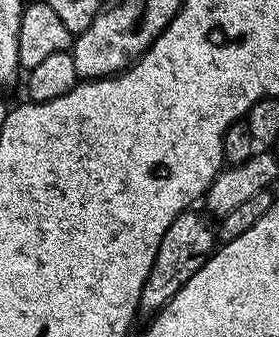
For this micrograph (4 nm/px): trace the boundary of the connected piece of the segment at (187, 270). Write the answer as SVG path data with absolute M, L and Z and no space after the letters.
M194 208L185 210L176 216L176 220L172 220L168 232L164 232L164 240L160 240L160 252L156 252L156 260L152 260L152 272L148 272L148 280L144 280L144 288L140 292L138 308L143 315L146 313L146 316L153 316L169 304L176 292L180 292L180 288L184 288L184 284L188 284L188 280L200 272L200 268L206 265L214 253L215 223L205 213L197 214L196 211Z

